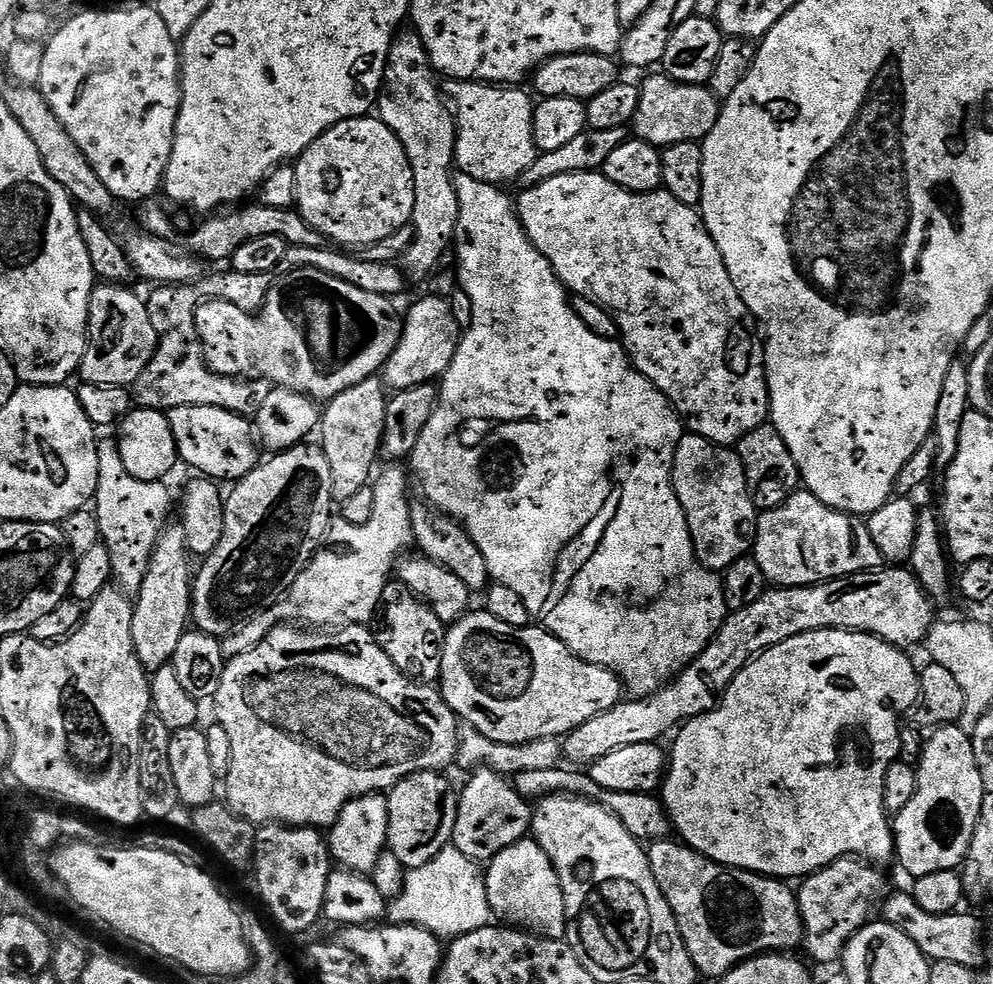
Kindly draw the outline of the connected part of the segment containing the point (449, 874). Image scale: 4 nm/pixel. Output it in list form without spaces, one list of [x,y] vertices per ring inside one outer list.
[[[449,846],[426,862],[426,866],[418,866],[405,875],[404,889],[387,905],[386,920],[389,925],[412,924],[439,938],[455,938],[489,927],[490,913],[487,882],[481,865]]]

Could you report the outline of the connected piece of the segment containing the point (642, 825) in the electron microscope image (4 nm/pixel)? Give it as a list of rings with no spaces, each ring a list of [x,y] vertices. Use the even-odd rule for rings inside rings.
[[[557,766],[548,770],[526,770],[514,776],[514,792],[520,796],[536,796],[543,798],[553,794],[579,794],[587,799],[595,800],[601,804],[607,812],[613,812],[630,830],[634,839],[641,842],[651,842],[653,840],[662,840],[669,835],[670,821],[667,812],[664,811],[663,803],[655,795],[646,792],[611,792],[605,788],[599,788],[591,778],[591,775],[584,776],[580,770],[569,770],[564,766]],[[572,771],[572,772],[567,772]],[[656,799],[656,800],[655,800]]]

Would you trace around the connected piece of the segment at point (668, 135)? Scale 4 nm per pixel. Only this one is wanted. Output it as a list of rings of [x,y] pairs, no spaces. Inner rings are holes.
[[[663,74],[648,76],[639,85],[638,110],[630,125],[635,139],[661,150],[678,142],[702,142],[714,130],[720,117],[721,101],[703,84],[683,84]]]

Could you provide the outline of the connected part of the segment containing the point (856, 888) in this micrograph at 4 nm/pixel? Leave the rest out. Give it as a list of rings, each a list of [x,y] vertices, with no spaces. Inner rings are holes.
[[[859,858],[835,860],[825,868],[819,868],[803,881],[796,892],[800,917],[804,923],[803,951],[808,951],[809,961],[832,964],[844,955],[848,939],[873,919],[872,903],[884,888],[884,876],[879,867]]]

